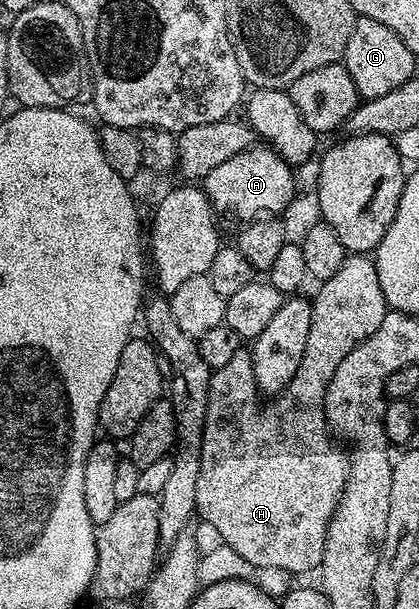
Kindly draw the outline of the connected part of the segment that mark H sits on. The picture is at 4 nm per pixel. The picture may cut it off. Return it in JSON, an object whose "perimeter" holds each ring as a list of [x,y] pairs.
{"perimeter":[[[347,255],[346,260],[340,266],[340,270],[336,270],[336,274],[332,274],[332,278],[321,281],[317,287],[318,293],[312,296],[314,306],[312,310],[312,330],[308,330],[308,346],[304,346],[304,358],[300,358],[300,366],[292,378],[292,382],[288,382],[288,386],[284,391],[273,397],[271,404],[274,405],[270,408],[270,416],[258,416],[257,400],[260,400],[260,393],[258,385],[254,383],[249,375],[240,377],[234,384],[235,362],[228,362],[222,368],[213,369],[210,378],[210,389],[208,390],[208,414],[204,422],[204,446],[200,450],[200,479],[196,481],[197,515],[200,518],[202,515],[203,522],[218,535],[217,539],[221,543],[232,546],[232,550],[236,550],[236,554],[240,554],[240,558],[252,562],[252,566],[276,566],[278,570],[284,570],[291,574],[310,572],[313,568],[315,571],[321,565],[330,519],[336,510],[338,500],[342,497],[342,491],[346,485],[346,475],[350,469],[349,455],[337,448],[339,445],[332,439],[330,428],[326,425],[324,398],[328,390],[328,382],[332,382],[332,374],[336,370],[336,366],[340,366],[340,362],[344,362],[344,358],[348,358],[348,354],[352,354],[354,347],[360,342],[364,342],[364,338],[368,338],[368,334],[372,334],[377,330],[380,322],[384,322],[388,311],[384,290],[380,290],[380,274],[376,274],[376,266],[369,255]]]}

